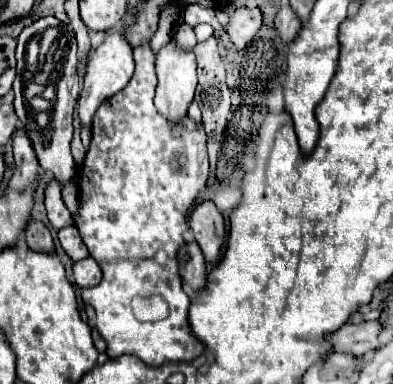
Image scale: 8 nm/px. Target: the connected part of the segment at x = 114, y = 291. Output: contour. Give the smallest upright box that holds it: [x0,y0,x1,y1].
[73,47,209,367]

